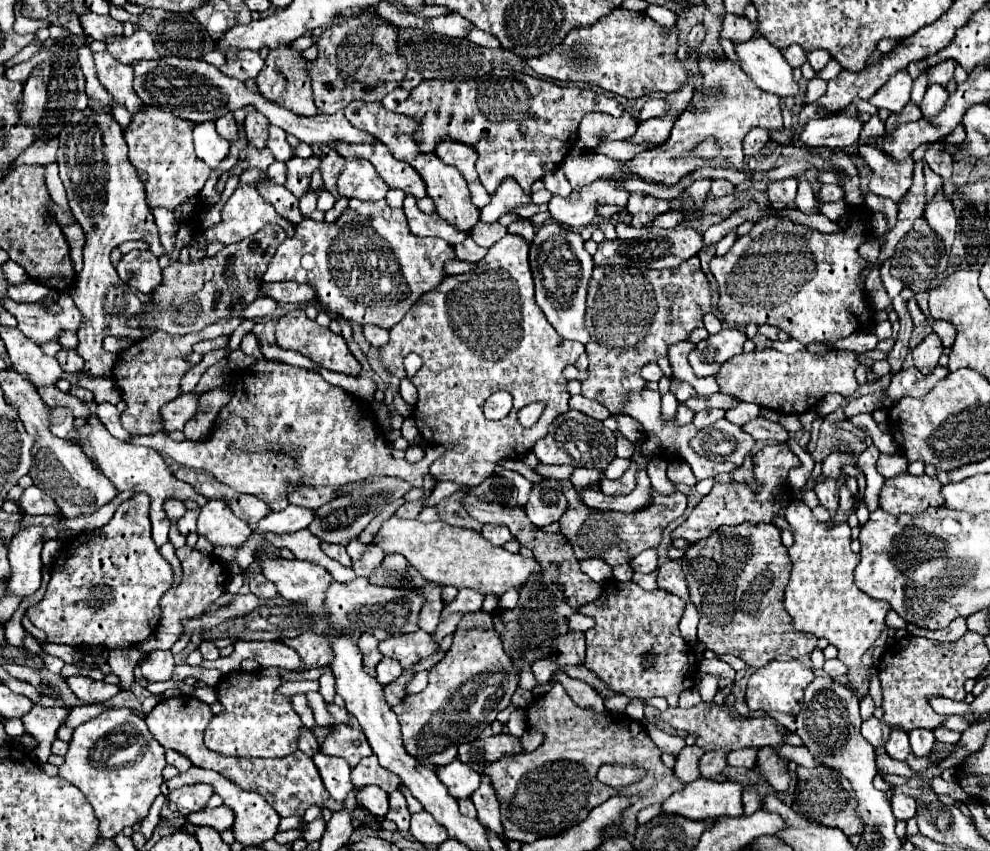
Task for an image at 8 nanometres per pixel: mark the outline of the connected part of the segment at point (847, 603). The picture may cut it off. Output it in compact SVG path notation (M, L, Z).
M801 500L793 501L788 507L786 521L794 529L794 545L788 549L792 575L786 587L784 607L794 621L794 629L826 637L838 647L838 659L844 665L854 667L886 627L884 617L890 611L890 605L868 597L856 587L854 569L860 555L850 549L850 527L846 523L836 527L816 523L812 511Z

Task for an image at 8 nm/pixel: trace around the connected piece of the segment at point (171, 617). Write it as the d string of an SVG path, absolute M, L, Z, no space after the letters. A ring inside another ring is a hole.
M188 545L176 549L176 557L180 559L180 565L182 565L182 581L178 583L178 587L172 587L160 601L162 617L160 617L158 631L182 635L182 621L206 613L210 609L210 605L224 593L224 583L226 583L228 571L220 559L204 555L198 549L190 549Z

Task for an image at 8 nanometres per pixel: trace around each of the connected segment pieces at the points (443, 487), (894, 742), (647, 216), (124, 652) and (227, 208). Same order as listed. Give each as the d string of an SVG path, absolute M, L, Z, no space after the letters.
M446 481L436 483L436 489L434 489L432 495L428 497L428 501L424 501L424 505L426 505L426 507L438 505L442 499L450 497L452 493L456 493L456 491L460 491L460 489L466 489L466 487L462 487L462 485L458 485L458 483L446 483Z
M892 729L888 741L884 743L884 749L892 759L906 761L906 757L912 753L910 743L908 743L908 733L902 729Z
M632 193L630 199L628 199L628 213L632 215L632 227L650 227L654 217L658 213L666 213L670 211L676 203L680 201L662 201L662 199L654 199L654 197L646 197L646 195L640 195L640 193Z
M136 647L130 649L112 649L108 665L112 665L111 670L116 674L124 689L130 689L134 681L134 667L142 659L142 653Z
M240 183L240 185L236 187L236 191L232 193L232 197L224 203L224 207L222 207L222 223L214 225L212 229L194 224L199 223L199 220L195 217L182 221L182 223L191 229L192 234L196 231L198 231L198 233L204 233L208 245L212 245L212 243L222 243L222 245L238 243L238 241L254 235L254 233L256 233L258 229L262 229L266 223L278 223L280 227L284 227L284 231L288 233L288 237L292 237L292 233L294 233L294 225L290 225L290 221L282 219L280 215L278 215L278 219L276 219L276 211L272 209L272 205L268 205L268 201L264 201L264 197L260 197L260 191L256 189L256 185L246 185L246 183Z

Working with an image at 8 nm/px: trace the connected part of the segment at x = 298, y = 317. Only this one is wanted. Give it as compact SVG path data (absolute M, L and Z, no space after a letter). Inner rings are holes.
M294 309L288 315L278 319L278 323L276 323L276 343L282 349L300 351L302 355L306 355L316 365L320 365L320 367L324 367L328 371L336 371L336 373L344 373L344 375L352 375L352 377L356 377L360 373L360 363L348 351L346 341L342 339L342 335L336 335L330 329L320 327L316 321L308 319L304 309Z

